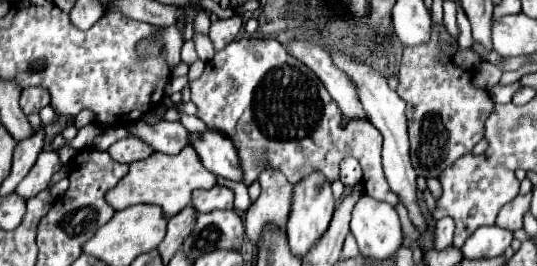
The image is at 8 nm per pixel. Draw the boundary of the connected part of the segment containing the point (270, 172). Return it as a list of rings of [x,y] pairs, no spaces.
[[[263,169],[257,181],[261,185],[261,195],[247,209],[245,217],[245,233],[253,245],[259,245],[261,227],[265,223],[287,225],[293,199],[293,185],[283,177],[283,173],[279,173],[279,169]]]

